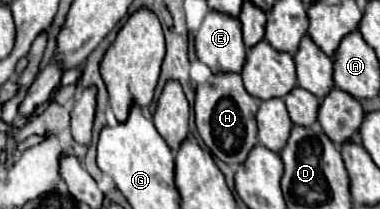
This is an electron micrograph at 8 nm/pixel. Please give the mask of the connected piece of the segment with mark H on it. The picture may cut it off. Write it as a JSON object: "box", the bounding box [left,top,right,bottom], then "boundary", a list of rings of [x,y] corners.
{"box":[194,74,260,164],"boundary":[[[214,74],[214,76],[210,76],[210,80],[206,84],[196,88],[196,104],[194,104],[196,128],[198,128],[198,134],[204,140],[206,148],[212,152],[212,156],[216,156],[218,160],[222,160],[226,164],[242,164],[248,158],[250,150],[258,144],[258,124],[256,124],[258,106],[260,106],[260,102],[246,92],[240,74]]]}

